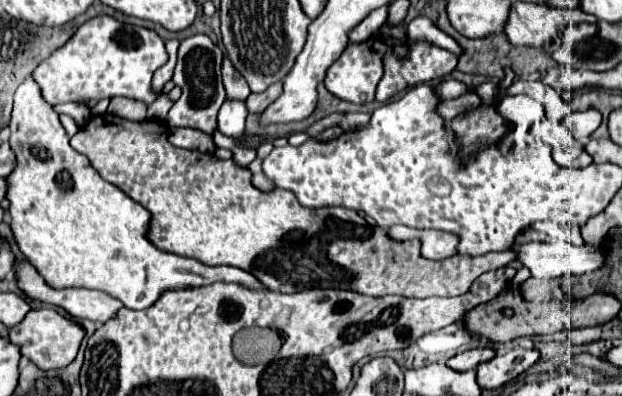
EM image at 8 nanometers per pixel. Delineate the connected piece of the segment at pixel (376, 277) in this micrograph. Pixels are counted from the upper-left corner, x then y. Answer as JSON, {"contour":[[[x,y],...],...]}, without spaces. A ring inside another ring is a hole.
{"contour":[[[99,114],[91,116],[91,120],[71,138],[71,146],[89,158],[91,166],[103,180],[115,184],[129,198],[151,212],[153,222],[149,226],[149,240],[155,246],[179,256],[197,258],[207,266],[227,264],[247,270],[273,292],[293,294],[311,288],[337,288],[373,298],[387,294],[407,298],[461,296],[481,274],[517,260],[517,252],[511,248],[483,256],[455,254],[443,260],[427,260],[421,256],[417,240],[393,240],[381,226],[369,226],[355,210],[309,210],[301,208],[295,194],[289,190],[275,188],[271,192],[263,192],[253,186],[253,174],[249,168],[239,166],[235,160],[219,160],[215,154],[175,148],[167,142],[167,130],[167,124],[157,120],[131,122],[113,114]]]}

